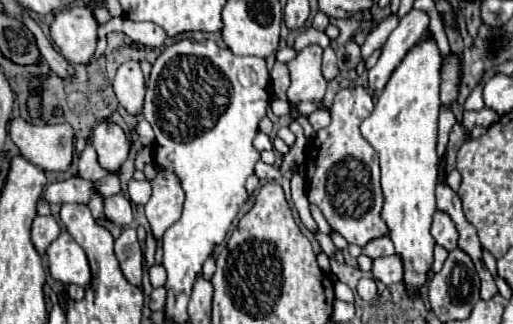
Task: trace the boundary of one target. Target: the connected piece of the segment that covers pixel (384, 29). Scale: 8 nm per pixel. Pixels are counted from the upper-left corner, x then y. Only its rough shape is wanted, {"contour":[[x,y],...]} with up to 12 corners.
{"contour":[[397,16],[385,18],[369,32],[361,46],[363,60],[373,50],[381,48],[393,28],[399,24]]}

